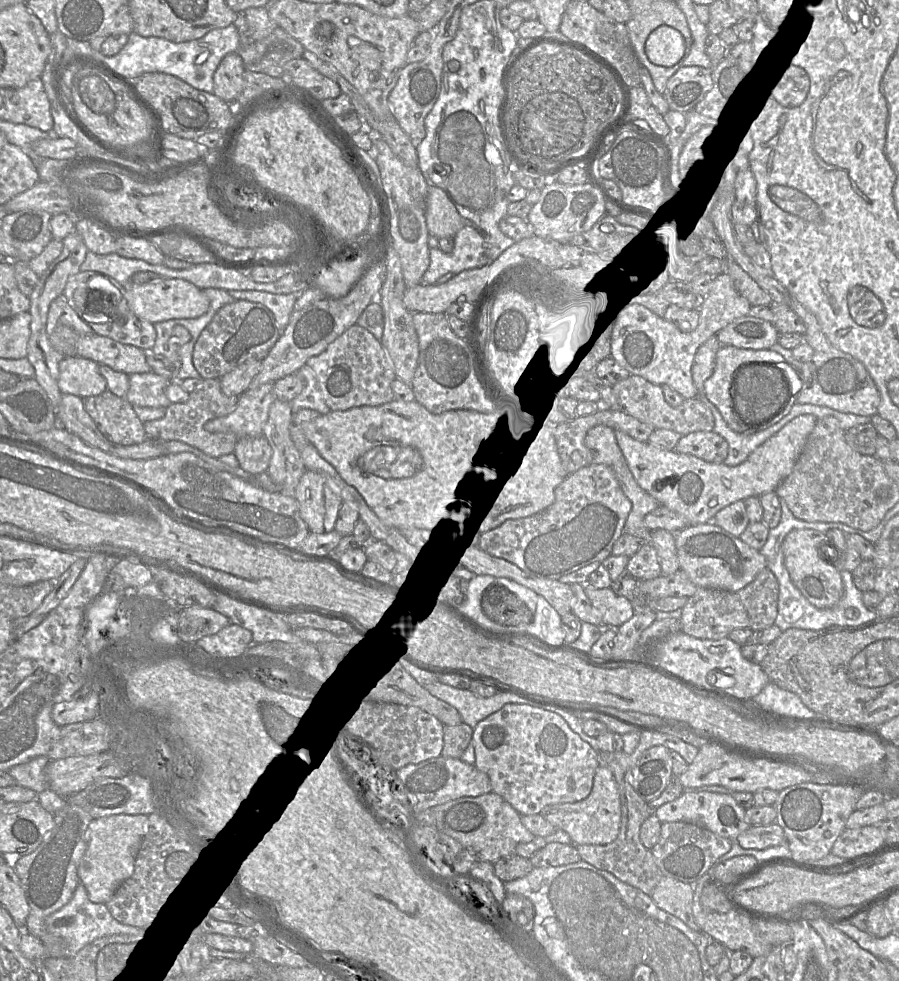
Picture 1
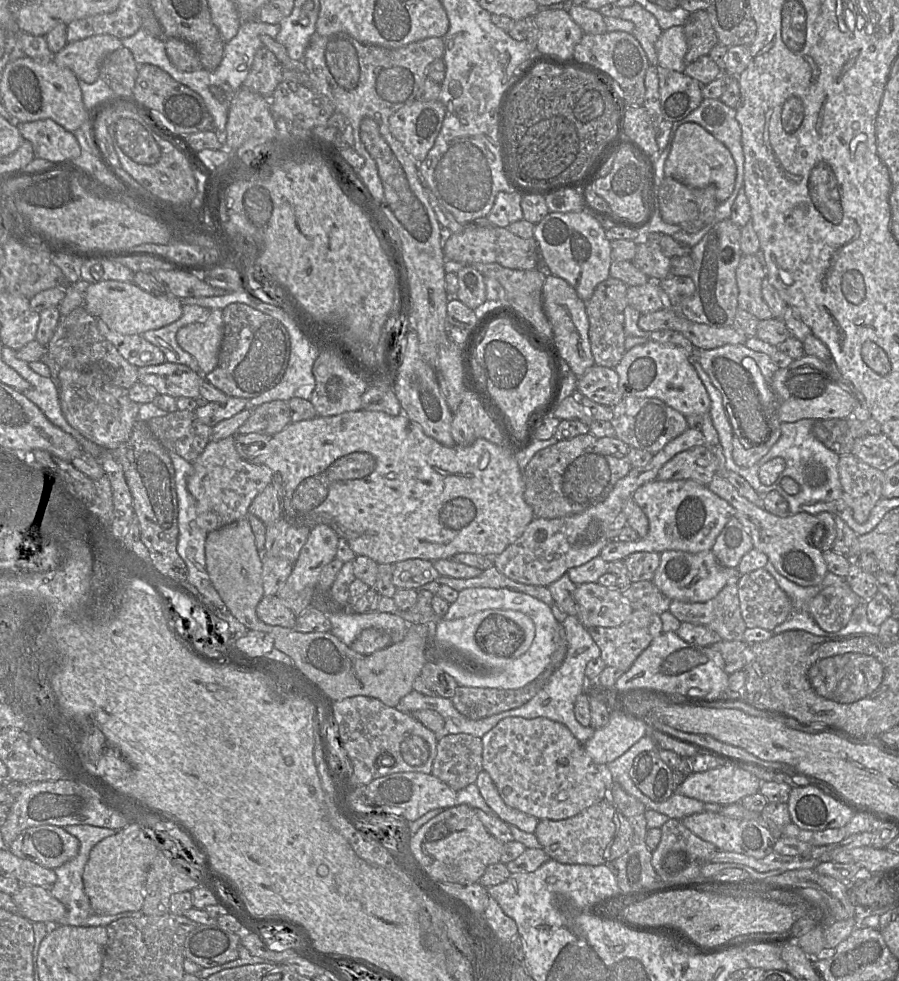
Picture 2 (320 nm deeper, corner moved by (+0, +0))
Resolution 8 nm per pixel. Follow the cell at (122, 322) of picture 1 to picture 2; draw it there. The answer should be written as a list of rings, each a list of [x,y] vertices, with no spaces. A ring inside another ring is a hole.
[[[97,320],[102,336],[111,342],[120,355],[136,367],[158,365],[166,361],[163,352],[141,335],[124,335],[111,330],[102,320]]]

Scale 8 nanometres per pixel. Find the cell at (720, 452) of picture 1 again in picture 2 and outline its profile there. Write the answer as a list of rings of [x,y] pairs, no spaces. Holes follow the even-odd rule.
[[[705,445],[695,446],[671,458],[659,470],[657,478],[662,481],[693,480],[709,485],[717,473],[717,458]]]

